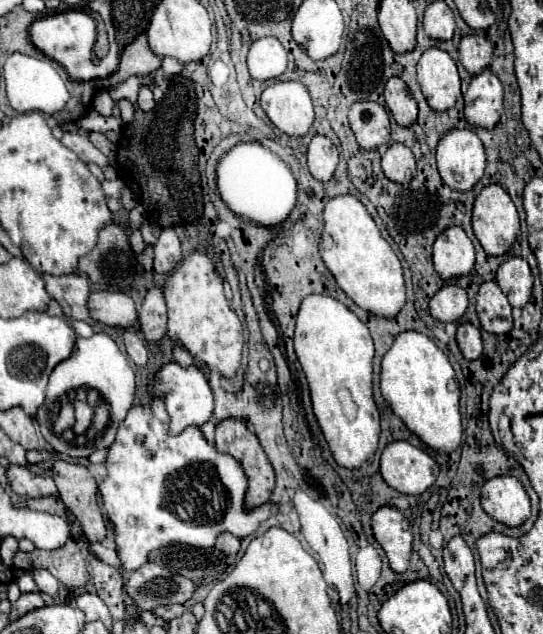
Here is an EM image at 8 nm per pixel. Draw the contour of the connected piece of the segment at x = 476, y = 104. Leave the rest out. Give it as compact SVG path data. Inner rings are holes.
M486 67L472 77L464 95L464 117L476 127L492 129L504 109L504 89L500 79Z

